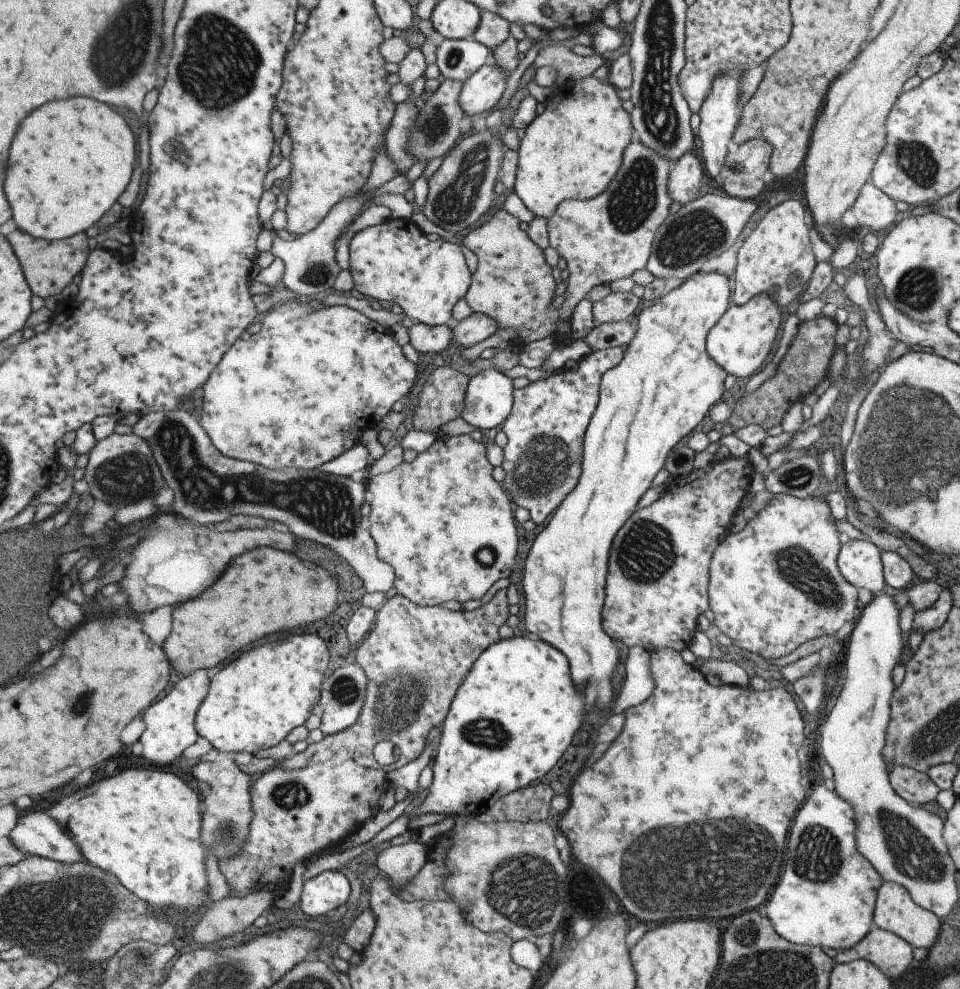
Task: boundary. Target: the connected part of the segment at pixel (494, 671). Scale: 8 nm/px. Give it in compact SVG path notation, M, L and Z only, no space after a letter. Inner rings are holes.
M515 636L493 644L475 662L471 676L467 676L455 694L447 724L443 726L443 738L437 746L433 766L435 780L427 790L423 804L413 814L399 816L373 840L345 852L323 856L305 866L303 882L329 870L341 870L369 848L393 842L409 830L413 816L451 814L455 820L467 816L479 818L479 814L493 808L495 802L507 794L539 784L567 750L581 724L581 716L583 692L575 690L567 660L555 646L529 636Z

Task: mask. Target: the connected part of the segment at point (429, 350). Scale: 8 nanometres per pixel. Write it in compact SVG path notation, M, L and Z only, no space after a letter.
M413 324L409 328L409 338L413 348L419 354L439 354L451 348L459 348L453 338L453 328L447 326L425 326L425 324Z

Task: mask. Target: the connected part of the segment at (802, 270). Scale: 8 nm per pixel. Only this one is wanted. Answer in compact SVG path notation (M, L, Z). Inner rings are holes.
M789 198L769 208L761 216L761 222L753 226L753 232L737 250L735 276L731 282L731 302L735 306L743 306L757 294L767 294L777 304L777 308L783 308L805 292L817 264L809 240L811 224L805 222L803 214L807 214L807 210L801 206L801 202Z

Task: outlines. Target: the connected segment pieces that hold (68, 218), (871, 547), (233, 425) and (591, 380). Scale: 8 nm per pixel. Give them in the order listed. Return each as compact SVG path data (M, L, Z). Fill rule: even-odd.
M69 98L43 104L31 116L27 116L13 140L9 168L7 168L7 198L11 200L17 228L39 240L67 240L79 234L87 234L111 208L115 208L119 196L127 190L137 164L137 140L123 116L111 106L93 98Z
M867 538L841 544L837 554L837 568L841 578L845 578L855 590L865 588L873 594L879 594L885 588L881 550L877 550L877 546Z
M289 300L281 306L277 306L275 310L271 310L269 314L265 314L261 318L261 330L257 334L253 334L249 340L239 340L235 344L235 348L231 348L231 352L227 352L227 356L223 358L223 364L219 364L219 368L215 368L215 372L211 374L211 380L207 380L205 386L205 398L203 398L203 414L201 414L201 424L203 430L207 430L207 434L211 436L211 442L215 442L215 446L219 448L219 452L223 452L225 456L233 458L233 460L241 460L241 462L251 462L251 464L261 464L269 470L287 470L287 468L297 468L297 470L319 470L319 466L337 460L339 456L343 456L343 452L351 450L353 446L359 444L361 436L365 430L377 430L377 426L381 424L383 418L387 418L391 414L391 408L395 402L403 402L403 398L409 396L413 384L417 382L417 364L413 364L403 348L397 344L397 340L393 338L391 330L377 324L375 320L367 318L363 312L349 308L349 306L325 306L321 310L307 310L309 300Z
M619 348L595 350L581 358L575 370L559 368L553 376L515 390L515 412L511 412L511 420L503 424L503 432L509 438L503 462L507 480L503 484L515 504L525 508L535 524L545 524L559 502L575 488L581 474L581 438L599 402L601 376L615 368L623 354Z

